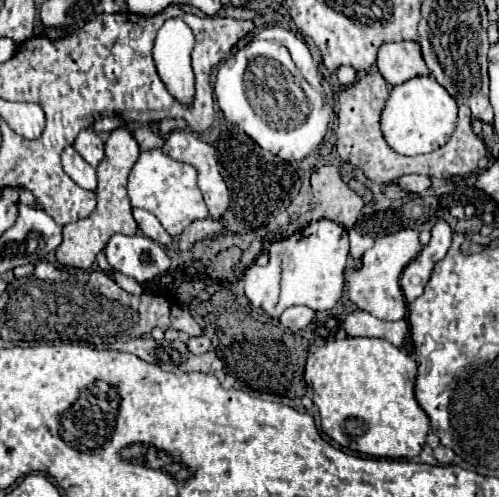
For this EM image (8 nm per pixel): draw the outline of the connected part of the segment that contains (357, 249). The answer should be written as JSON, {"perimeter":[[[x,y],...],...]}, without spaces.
{"perimeter":[[[355,228],[349,230],[349,240],[351,240],[351,256],[353,258],[361,258],[365,250],[369,250],[373,246],[373,238],[369,236],[363,236],[361,232],[357,232]]]}

